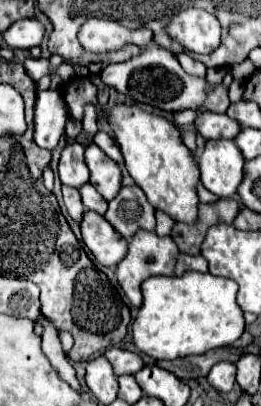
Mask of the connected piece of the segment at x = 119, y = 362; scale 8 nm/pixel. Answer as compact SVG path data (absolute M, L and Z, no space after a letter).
M111 347L105 351L105 357L113 365L115 375L127 375L127 373L135 375L143 367L143 359L137 353L127 351L127 349Z

